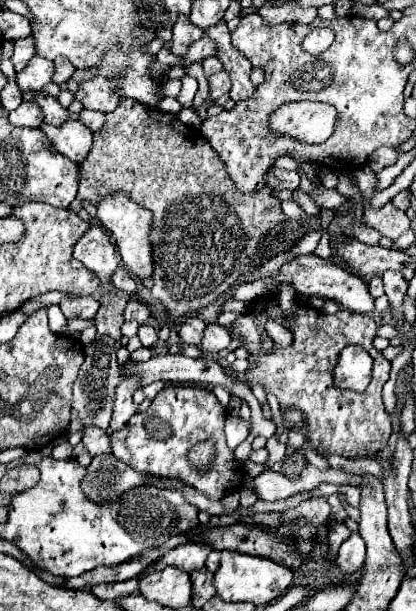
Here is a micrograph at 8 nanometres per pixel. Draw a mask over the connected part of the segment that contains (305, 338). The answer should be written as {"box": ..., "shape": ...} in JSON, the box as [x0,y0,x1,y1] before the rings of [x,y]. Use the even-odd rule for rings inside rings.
{"box":[233,298,391,458],"shape":[[[275,298],[253,302],[247,314],[233,324],[233,332],[241,338],[241,344],[249,350],[251,358],[257,360],[257,366],[247,372],[247,384],[261,384],[265,392],[277,396],[281,406],[305,412],[309,422],[309,442],[313,448],[323,446],[329,454],[339,454],[345,458],[365,458],[367,452],[383,450],[391,436],[391,418],[383,408],[381,388],[389,380],[391,362],[385,360],[383,354],[373,346],[377,336],[377,324],[373,318],[349,310],[323,314],[319,310],[297,304],[295,318],[287,326],[293,334],[293,344],[287,348],[275,344],[273,352],[263,354],[259,346],[261,334],[265,332],[263,322],[267,318],[283,322]],[[349,344],[361,344],[373,358],[373,380],[361,394],[333,388],[333,368],[337,364],[337,356]]]}

